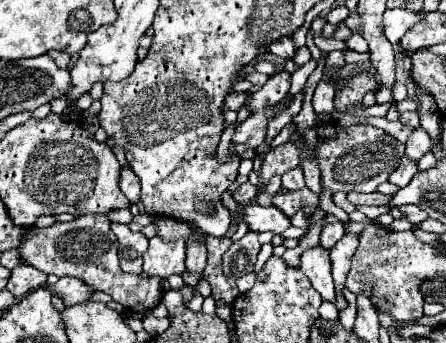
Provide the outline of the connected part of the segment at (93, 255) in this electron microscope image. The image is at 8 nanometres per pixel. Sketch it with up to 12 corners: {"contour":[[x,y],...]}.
{"contour":[[105,215],[31,227],[23,263],[145,313],[161,279],[129,275]]}

